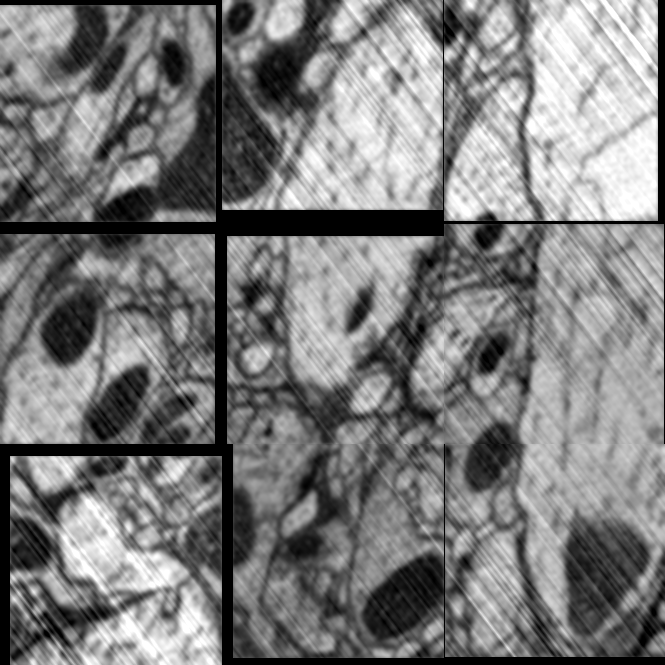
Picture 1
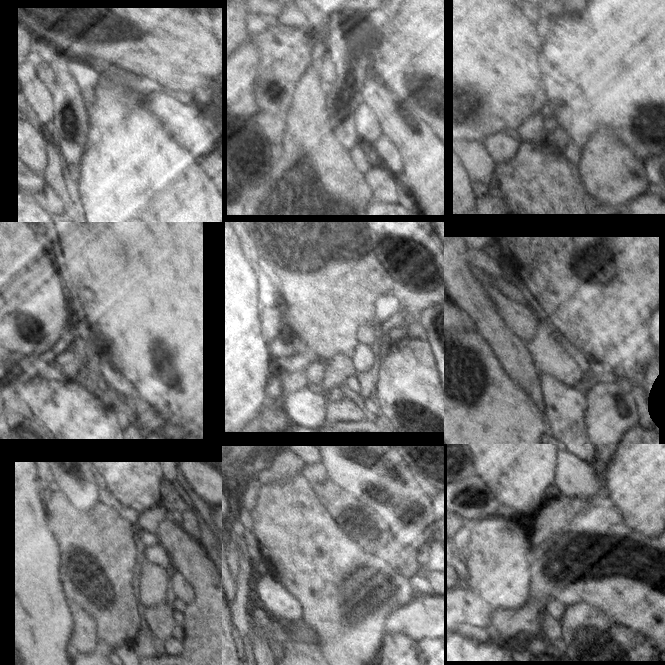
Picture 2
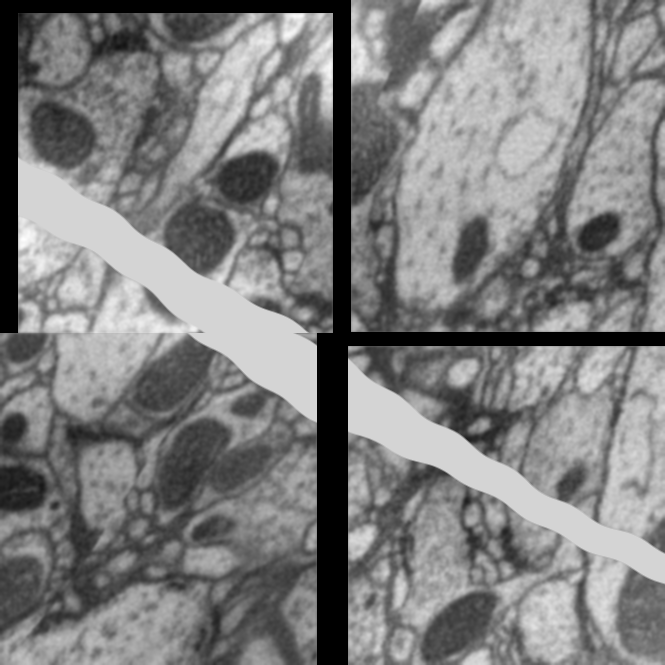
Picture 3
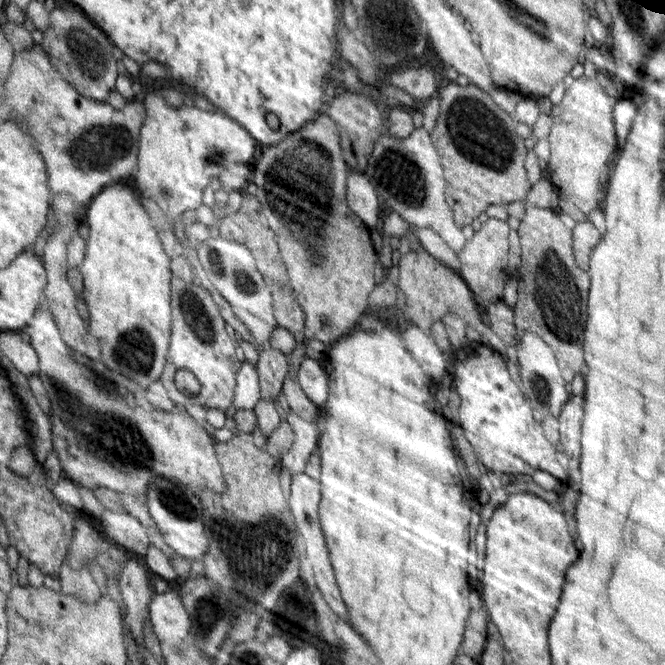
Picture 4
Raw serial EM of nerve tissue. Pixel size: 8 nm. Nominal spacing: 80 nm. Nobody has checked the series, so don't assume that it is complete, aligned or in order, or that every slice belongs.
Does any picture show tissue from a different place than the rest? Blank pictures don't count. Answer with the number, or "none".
none

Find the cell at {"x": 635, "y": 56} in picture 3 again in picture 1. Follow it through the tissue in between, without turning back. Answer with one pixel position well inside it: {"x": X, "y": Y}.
{"x": 498, "y": 25}

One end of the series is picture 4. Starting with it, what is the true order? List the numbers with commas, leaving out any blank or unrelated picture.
4, 1, 2, 3

